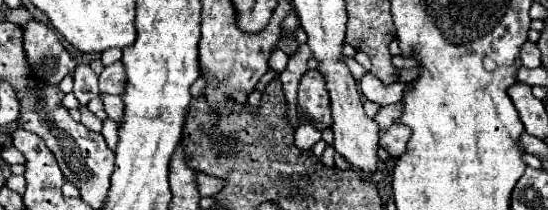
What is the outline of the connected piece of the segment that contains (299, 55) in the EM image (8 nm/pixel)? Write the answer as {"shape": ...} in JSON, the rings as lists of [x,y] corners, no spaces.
{"shape":[[[301,46],[289,58],[287,68],[281,72],[283,92],[285,92],[287,102],[289,102],[289,118],[291,118],[291,124],[297,124],[297,86],[299,86],[299,80],[301,80],[303,72],[307,72],[307,60],[309,58],[311,58],[311,50],[307,46]]]}

